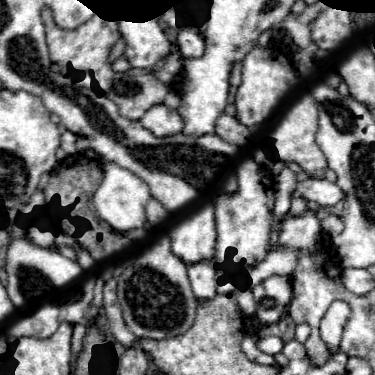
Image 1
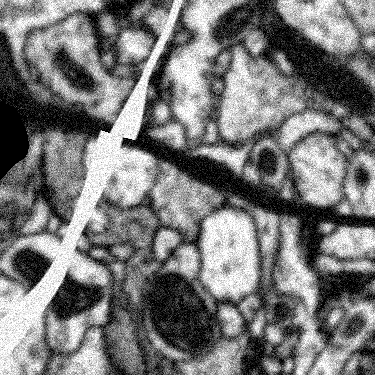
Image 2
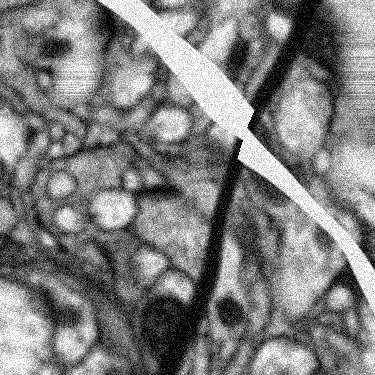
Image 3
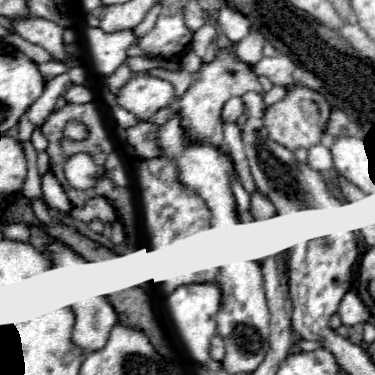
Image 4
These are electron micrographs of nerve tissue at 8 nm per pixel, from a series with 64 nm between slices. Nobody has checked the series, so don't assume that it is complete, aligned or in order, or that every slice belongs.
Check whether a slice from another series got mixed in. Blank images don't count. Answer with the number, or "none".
none

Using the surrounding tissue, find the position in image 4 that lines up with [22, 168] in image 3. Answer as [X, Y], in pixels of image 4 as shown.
[35, 112]

